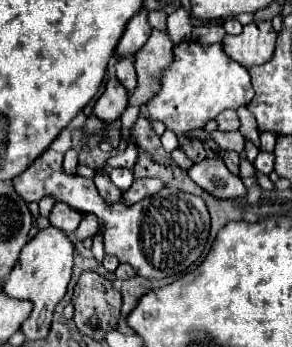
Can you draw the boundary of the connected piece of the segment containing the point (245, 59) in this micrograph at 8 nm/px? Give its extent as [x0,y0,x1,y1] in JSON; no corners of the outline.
[224,21,276,67]

